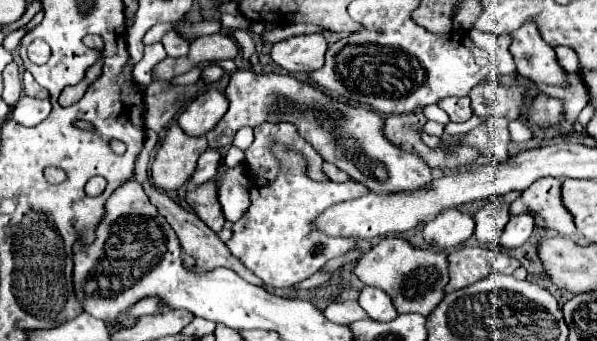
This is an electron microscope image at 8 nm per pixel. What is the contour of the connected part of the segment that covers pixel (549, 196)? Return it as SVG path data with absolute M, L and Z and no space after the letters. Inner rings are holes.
M540 178L518 200L510 204L510 214L530 212L542 218L540 228L554 230L562 236L576 236L572 214L562 206L562 178Z

